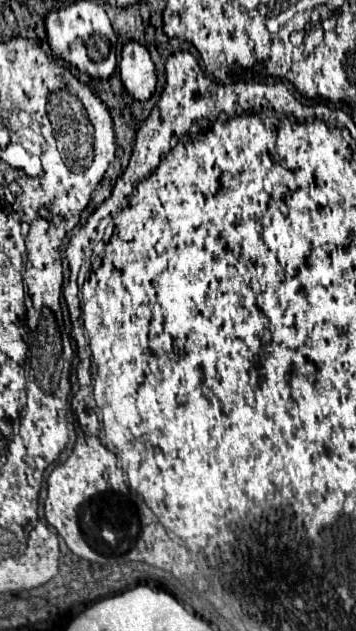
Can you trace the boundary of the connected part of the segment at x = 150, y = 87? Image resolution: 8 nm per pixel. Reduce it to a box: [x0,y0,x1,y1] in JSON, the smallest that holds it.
[119,42,157,102]

